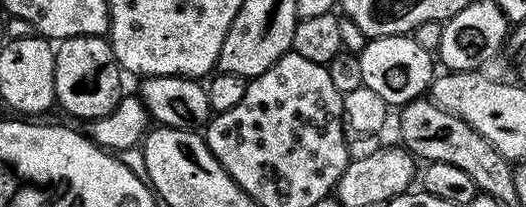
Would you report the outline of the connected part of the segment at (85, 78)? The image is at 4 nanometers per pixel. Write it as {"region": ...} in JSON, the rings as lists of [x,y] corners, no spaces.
{"region":[[[76,36],[64,38],[57,43],[56,60],[56,102],[74,118],[83,118],[86,124],[95,122],[100,116],[108,116],[112,108],[124,96],[122,78],[124,71],[118,65],[109,41],[99,36]]]}

